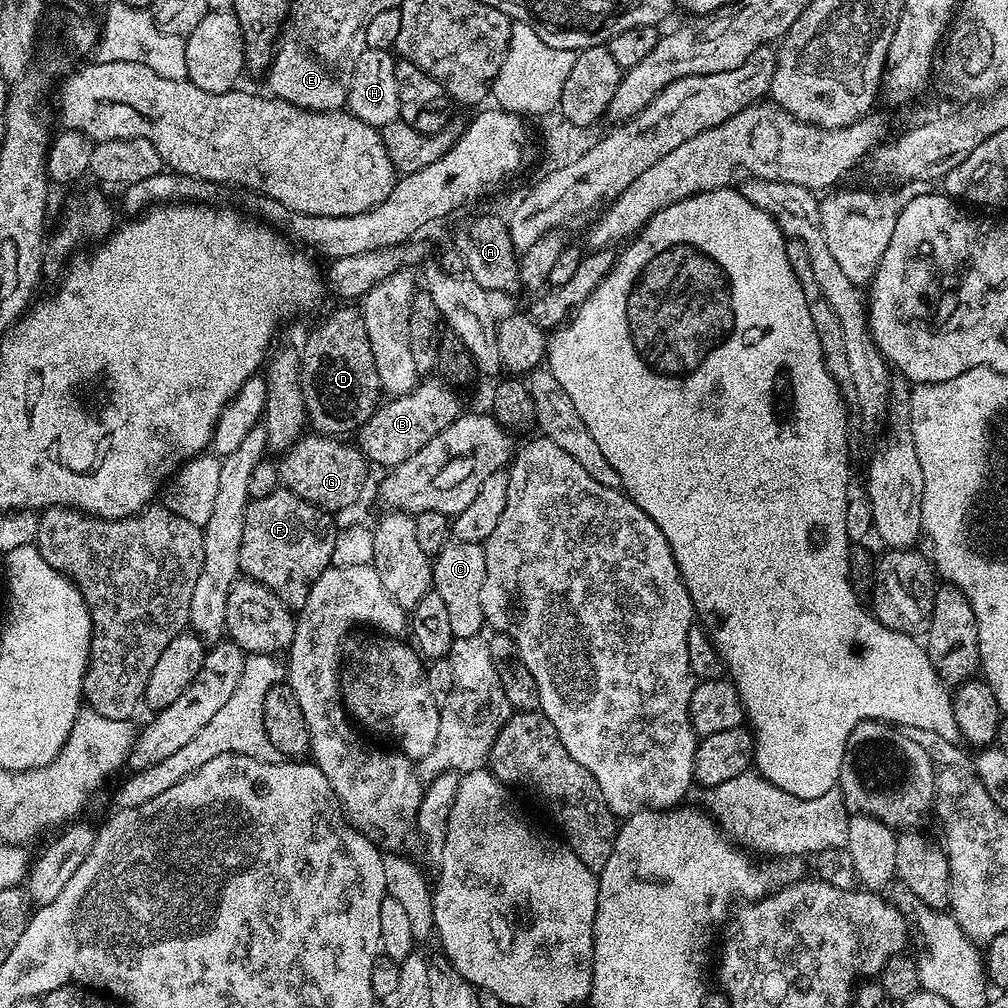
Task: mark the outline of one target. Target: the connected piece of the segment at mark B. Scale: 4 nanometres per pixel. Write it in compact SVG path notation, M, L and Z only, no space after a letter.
M443 378L421 379L414 390L385 399L373 416L355 433L355 443L373 465L381 464L384 470L395 468L397 464L418 454L418 450L422 450L422 446L426 446L434 434L446 430L450 422L460 417L462 407L456 392L459 391Z

